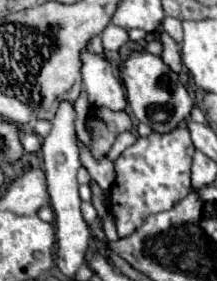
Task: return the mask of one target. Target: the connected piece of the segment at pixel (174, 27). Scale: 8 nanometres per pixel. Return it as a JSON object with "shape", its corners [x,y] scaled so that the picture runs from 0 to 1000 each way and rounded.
{"shape":[[[760,60],[751,82],[742,82],[742,103],[770,110],[806,146],[834,153],[834,132],[843,132],[843,103],[834,103],[834,75],[806,68],[806,60]]]}

